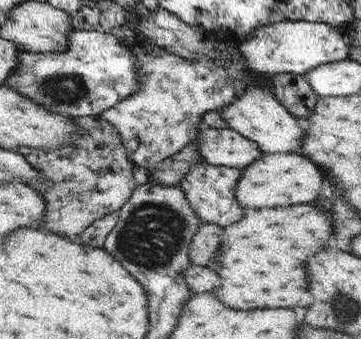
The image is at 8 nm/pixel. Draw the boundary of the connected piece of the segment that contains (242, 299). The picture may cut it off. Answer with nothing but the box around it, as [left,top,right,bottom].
[211,204,331,310]

